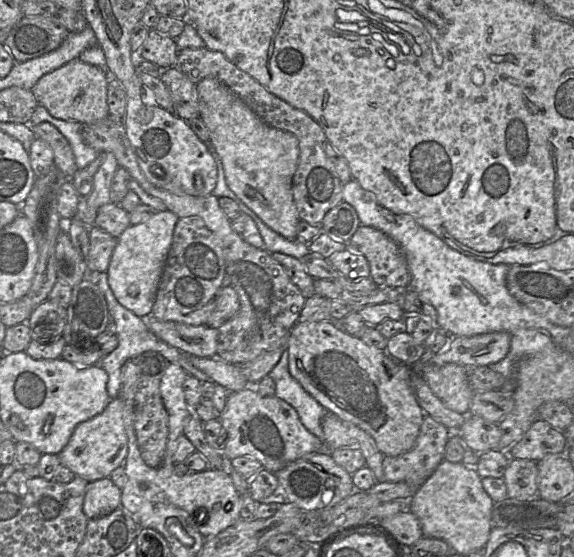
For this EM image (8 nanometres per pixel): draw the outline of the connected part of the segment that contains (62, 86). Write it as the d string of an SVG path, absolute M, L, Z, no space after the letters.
M75 58L60 68L43 75L31 89L39 105L55 118L92 124L109 115L107 88L110 73Z

